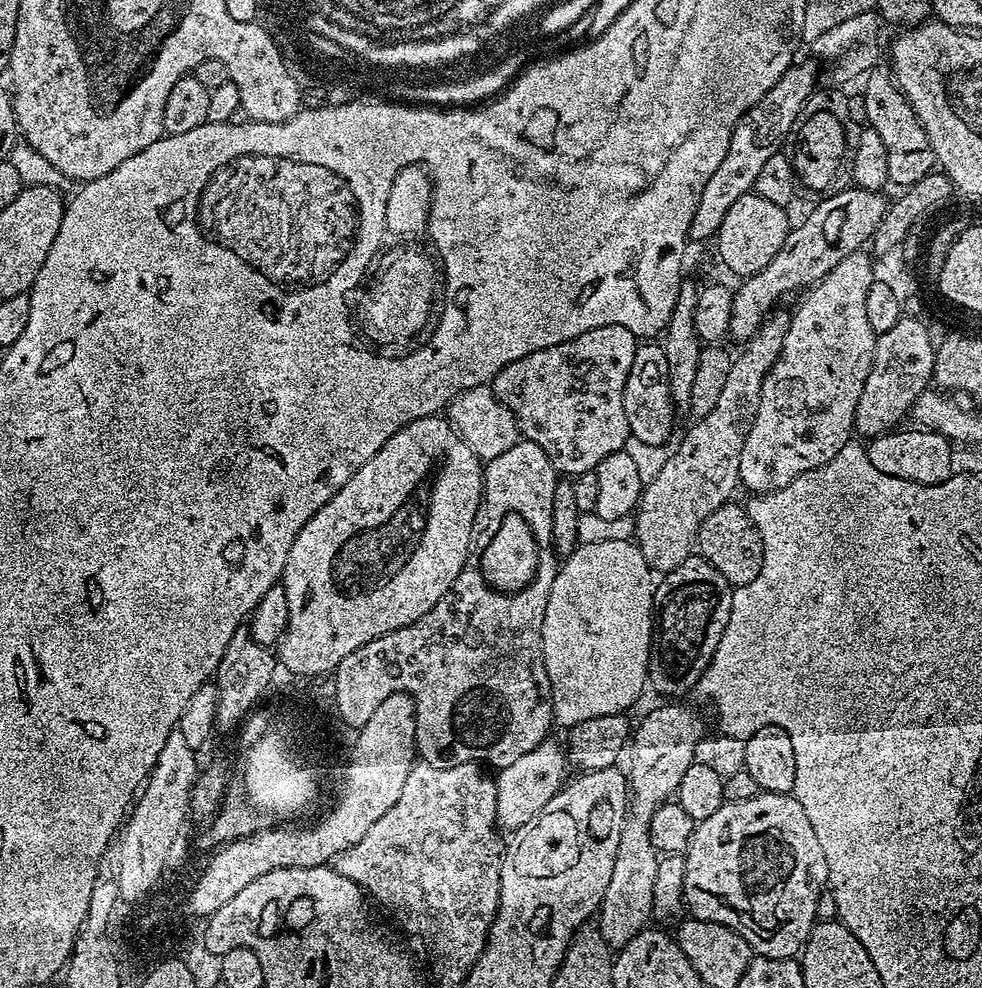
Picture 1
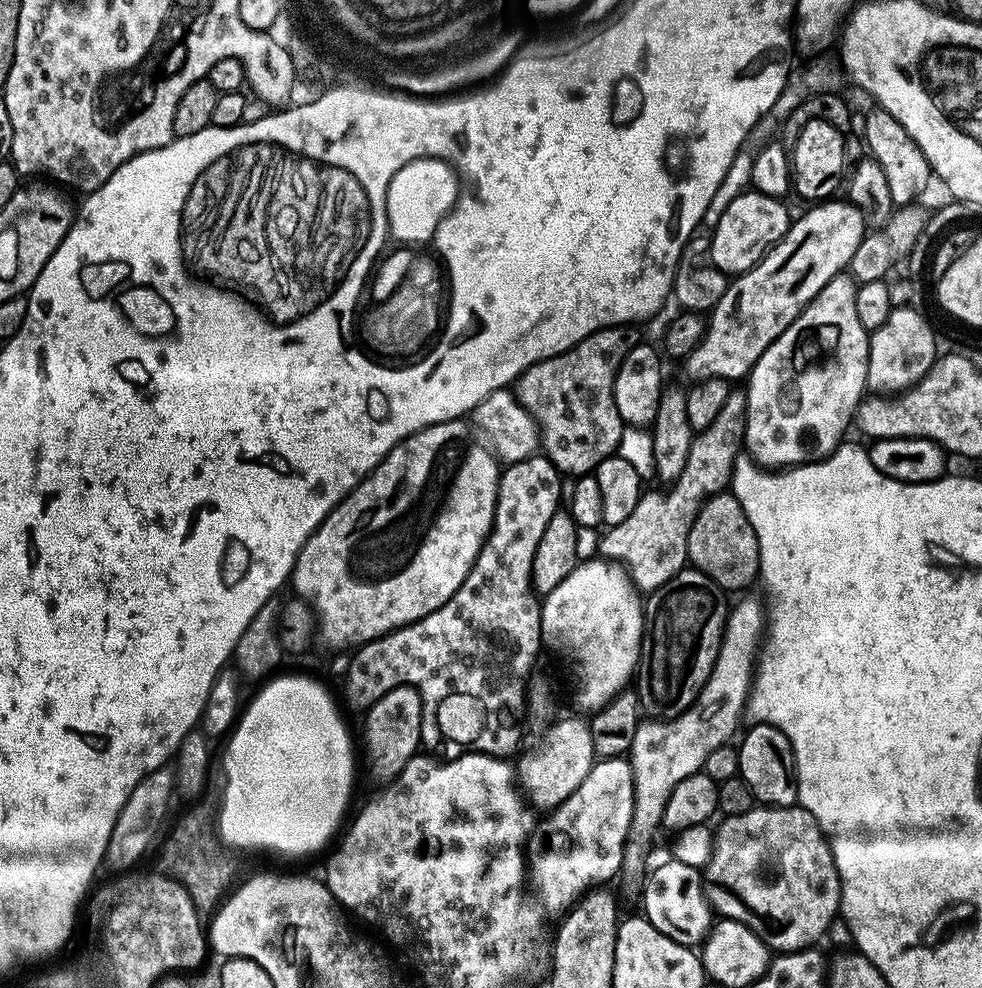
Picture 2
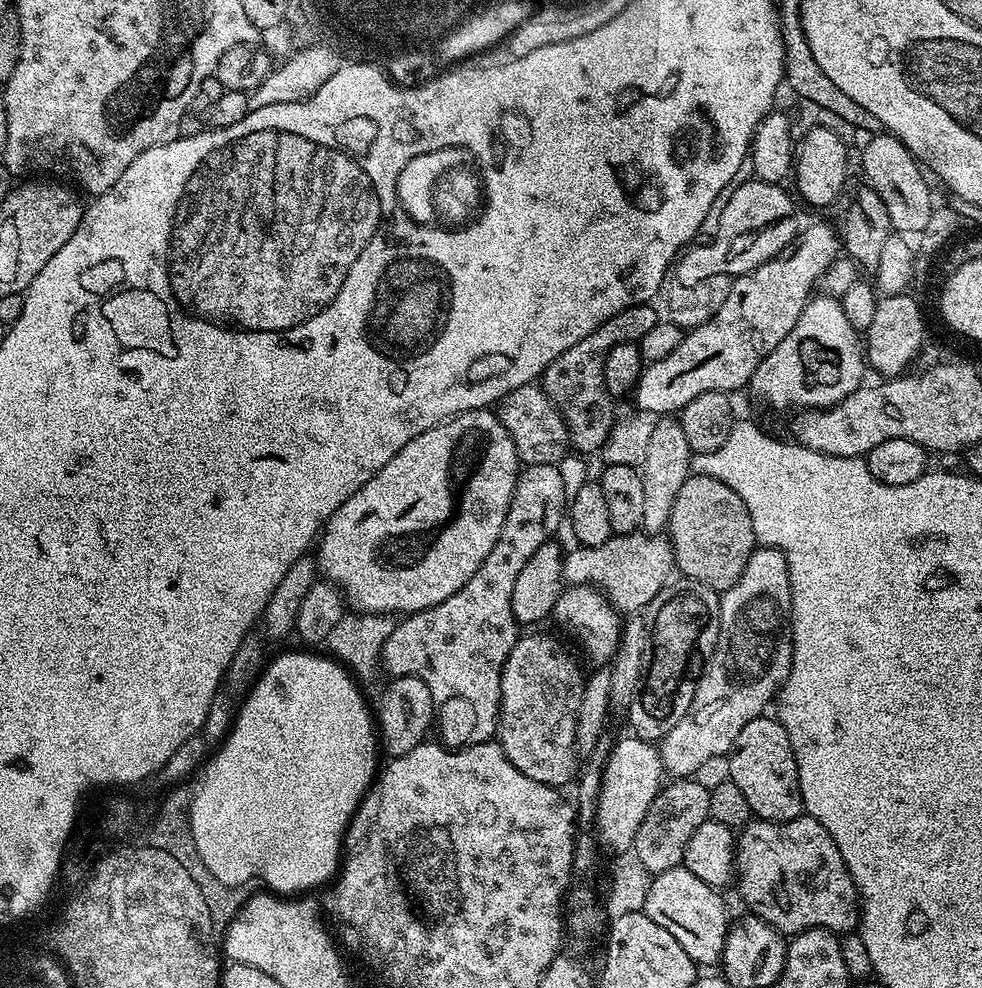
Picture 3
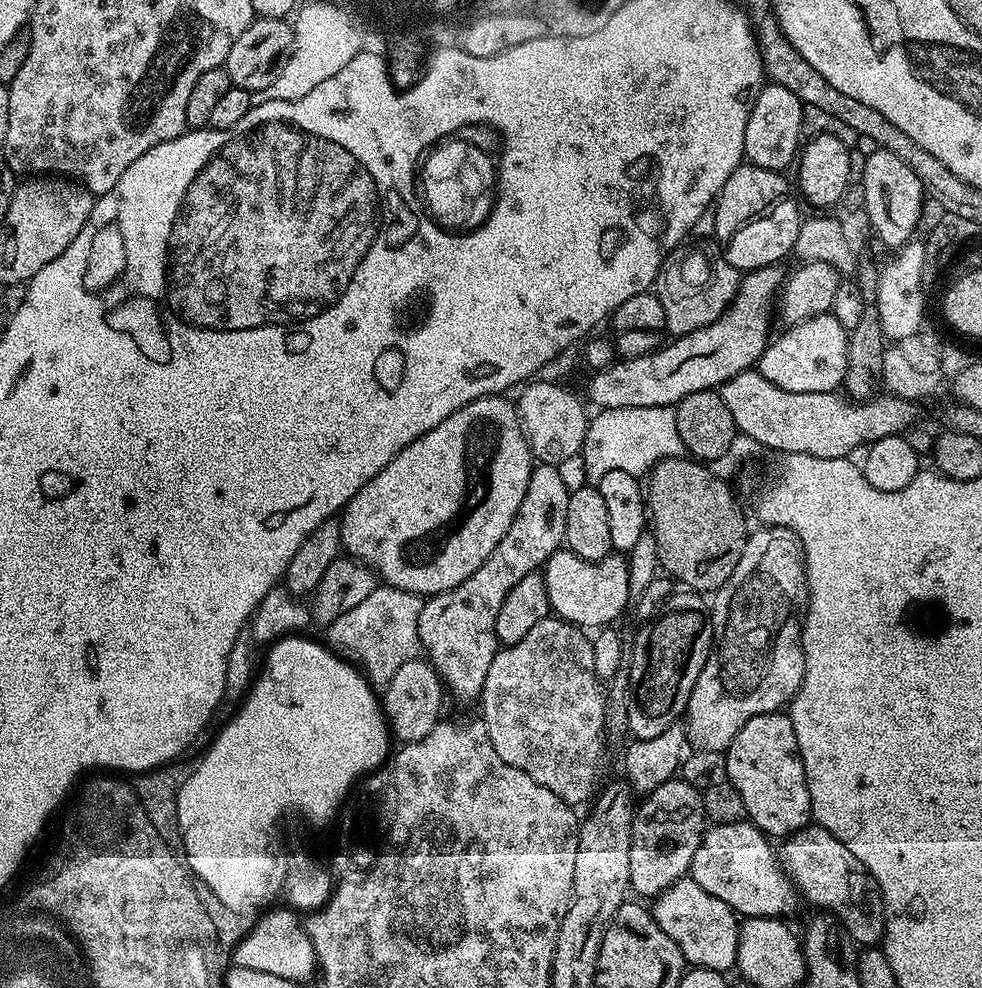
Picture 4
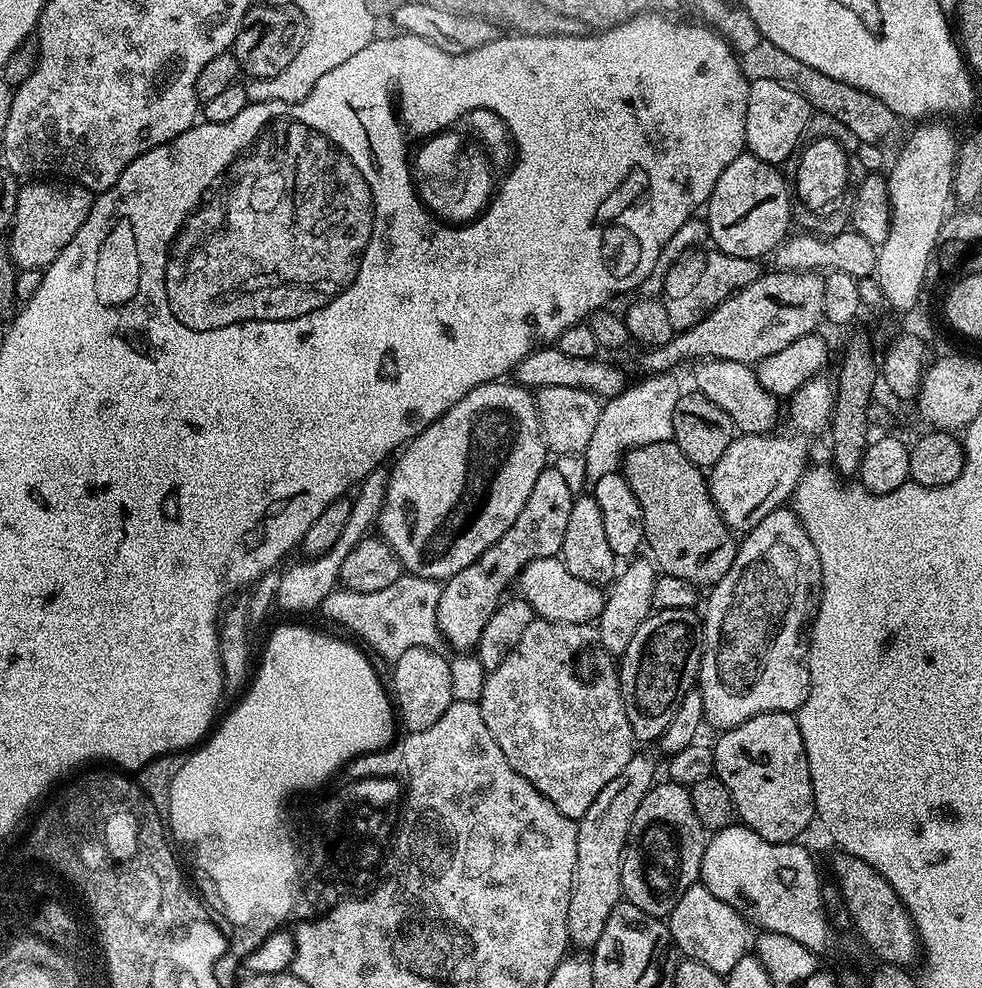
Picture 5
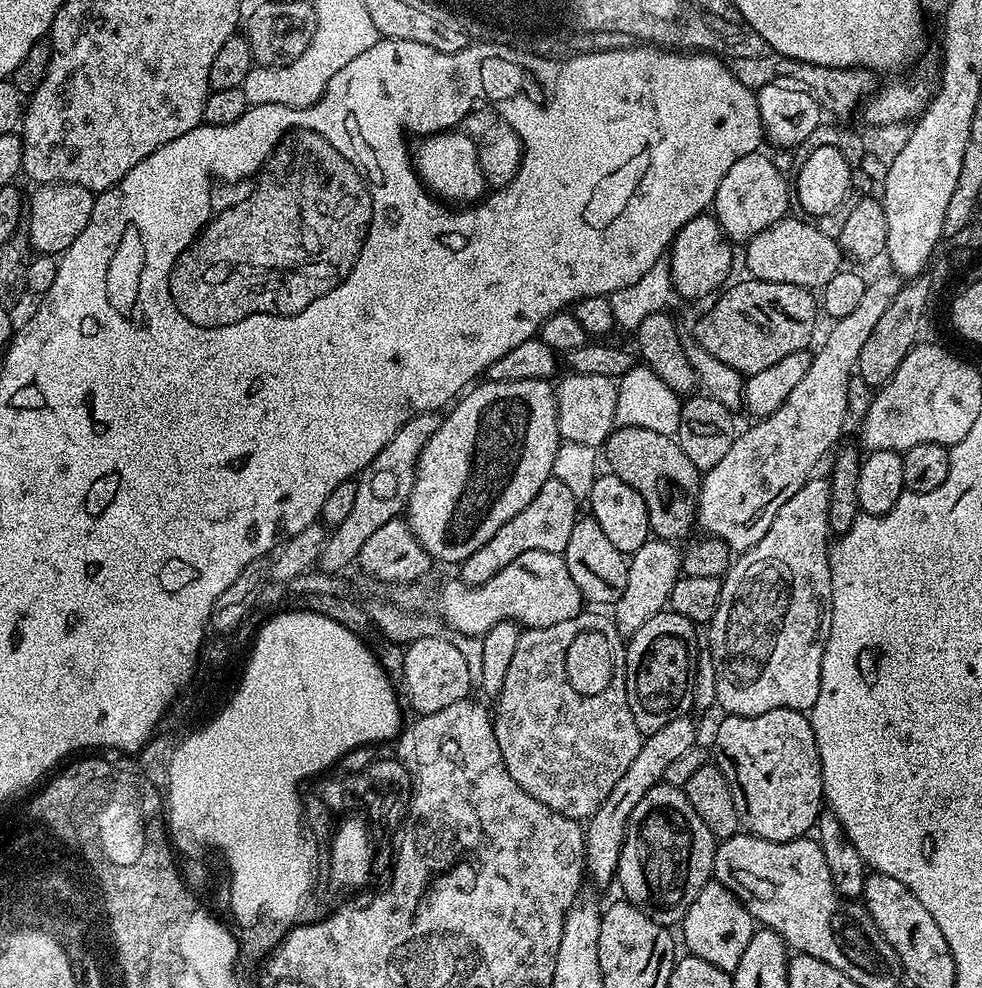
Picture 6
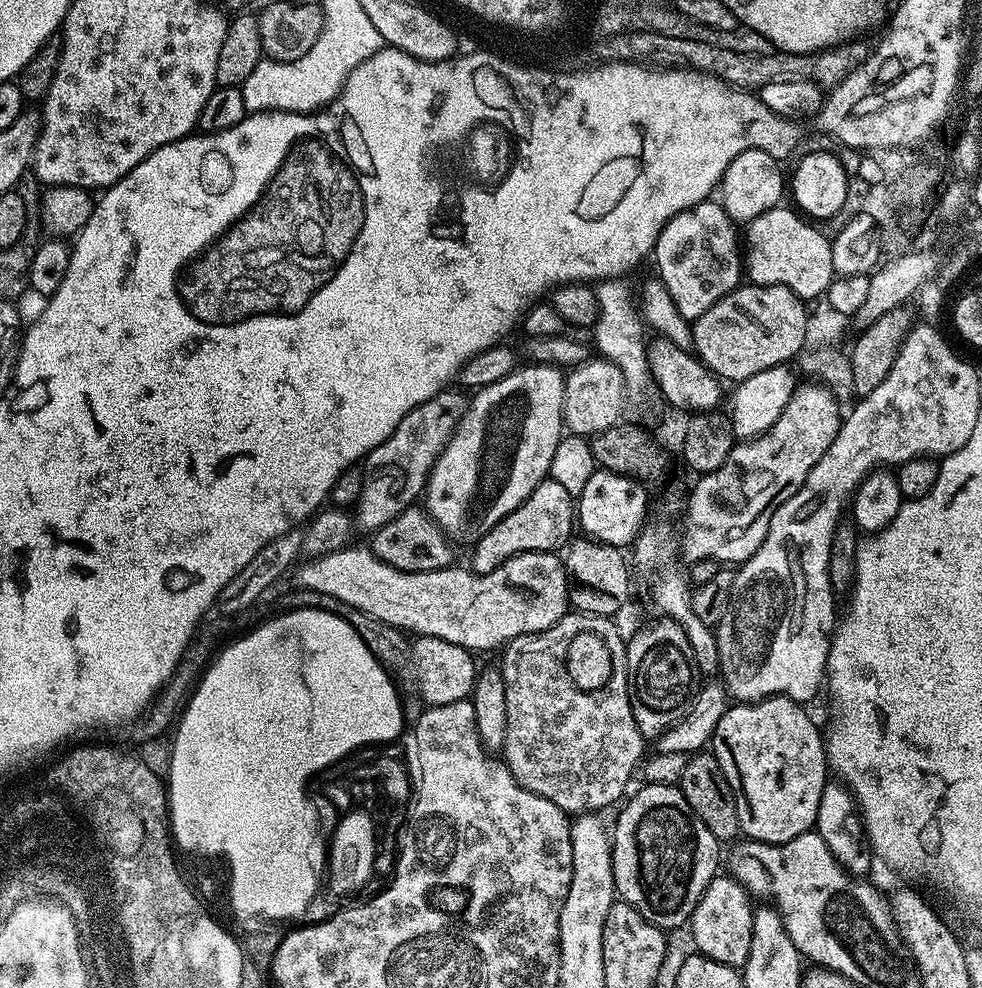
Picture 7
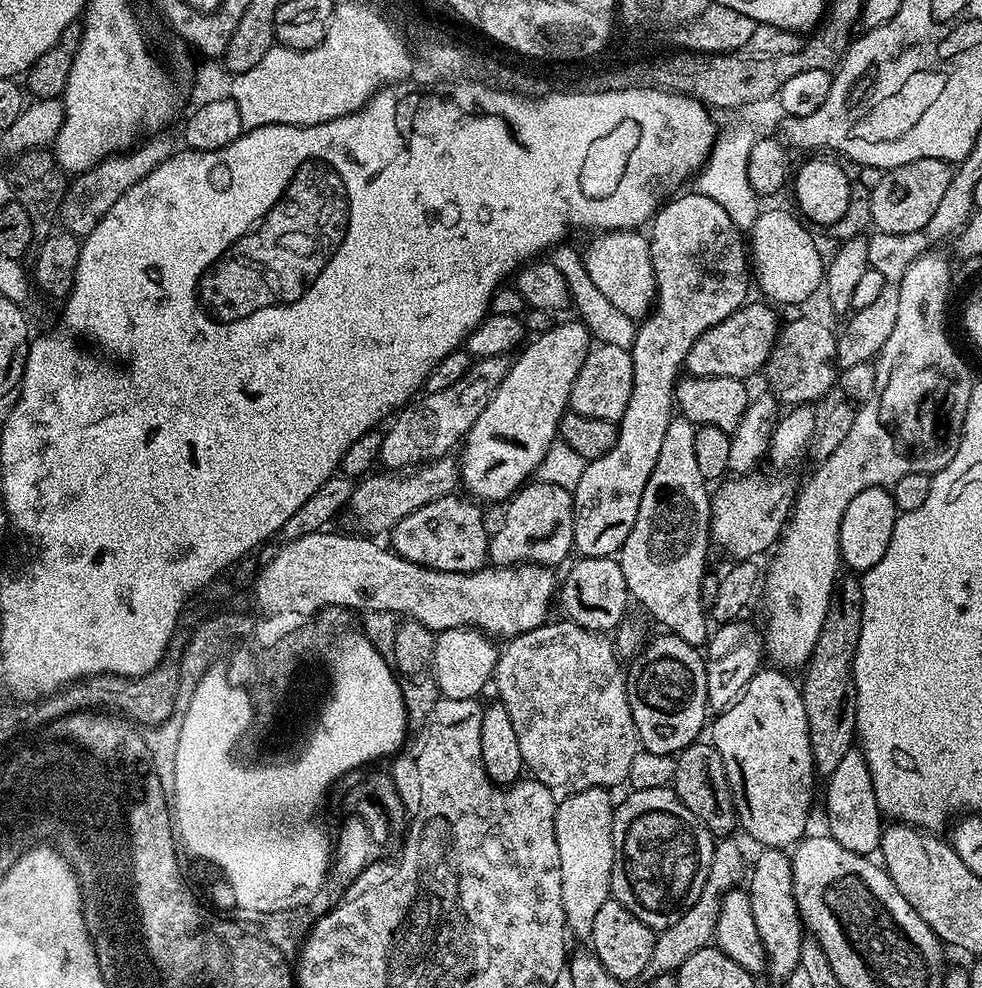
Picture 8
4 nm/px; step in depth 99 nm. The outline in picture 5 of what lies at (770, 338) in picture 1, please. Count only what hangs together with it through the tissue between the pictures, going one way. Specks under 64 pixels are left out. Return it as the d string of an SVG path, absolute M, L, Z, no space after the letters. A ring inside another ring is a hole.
M551 556L538 558L520 571L519 595L532 607L541 620L553 620L563 624L586 624L595 621L603 609L606 592L603 587L582 582L566 570L563 559Z

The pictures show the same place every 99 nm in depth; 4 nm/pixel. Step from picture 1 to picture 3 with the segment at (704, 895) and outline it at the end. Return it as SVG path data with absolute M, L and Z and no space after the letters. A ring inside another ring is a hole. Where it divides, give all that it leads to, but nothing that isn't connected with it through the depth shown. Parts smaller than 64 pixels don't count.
M801 814L781 824L772 820L753 819L751 824L739 829L735 842L734 889L751 915L762 918L762 922L788 938L811 928L829 928L837 934L857 931L860 922L860 893L834 838L830 838L827 830L813 816Z

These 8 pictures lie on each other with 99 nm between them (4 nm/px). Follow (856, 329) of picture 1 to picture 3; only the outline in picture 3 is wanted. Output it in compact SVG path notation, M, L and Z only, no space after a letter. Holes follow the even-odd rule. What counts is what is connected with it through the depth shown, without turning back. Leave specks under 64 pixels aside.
M816 294L809 299L798 322L794 322L794 330L754 370L750 388L776 408L830 408L861 387L864 372L866 352L861 337L850 326L839 299Z

